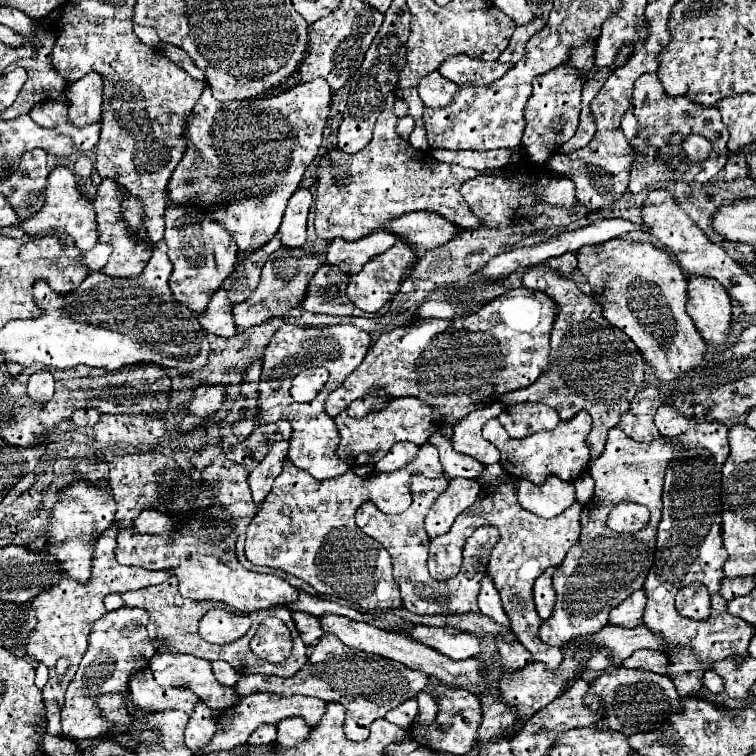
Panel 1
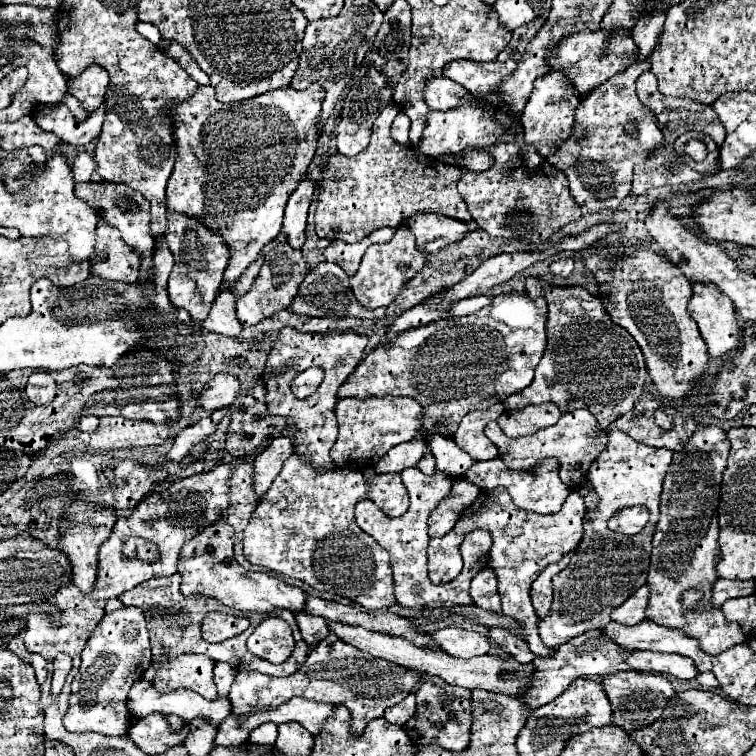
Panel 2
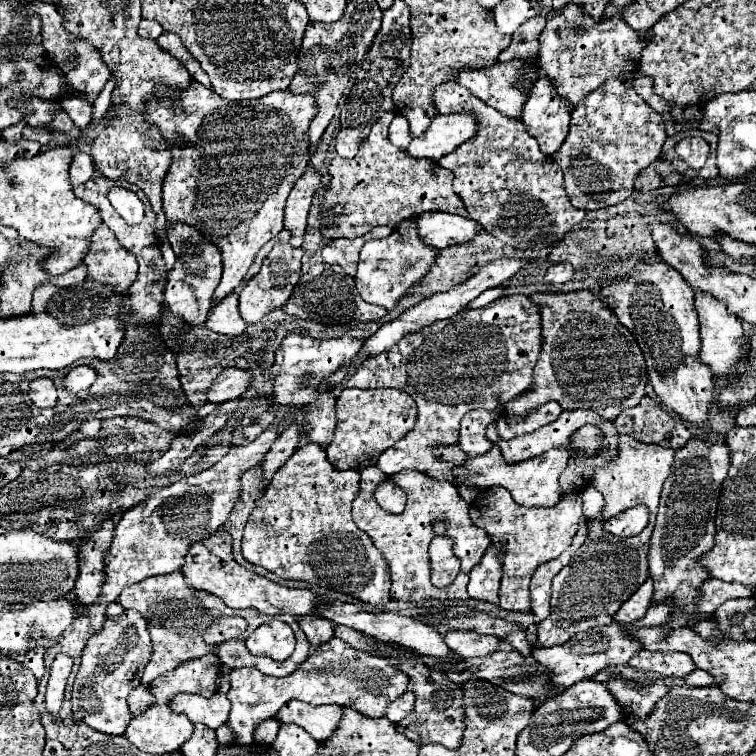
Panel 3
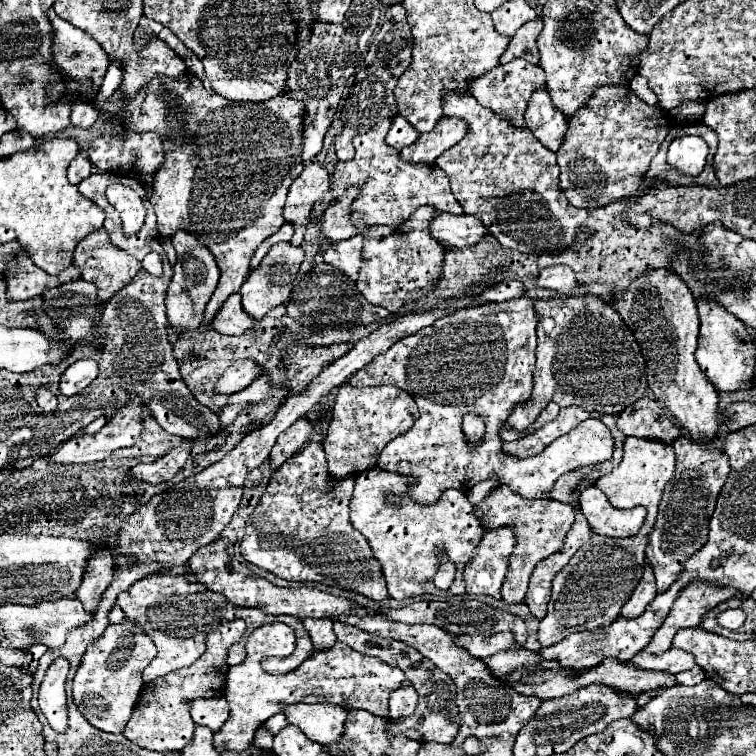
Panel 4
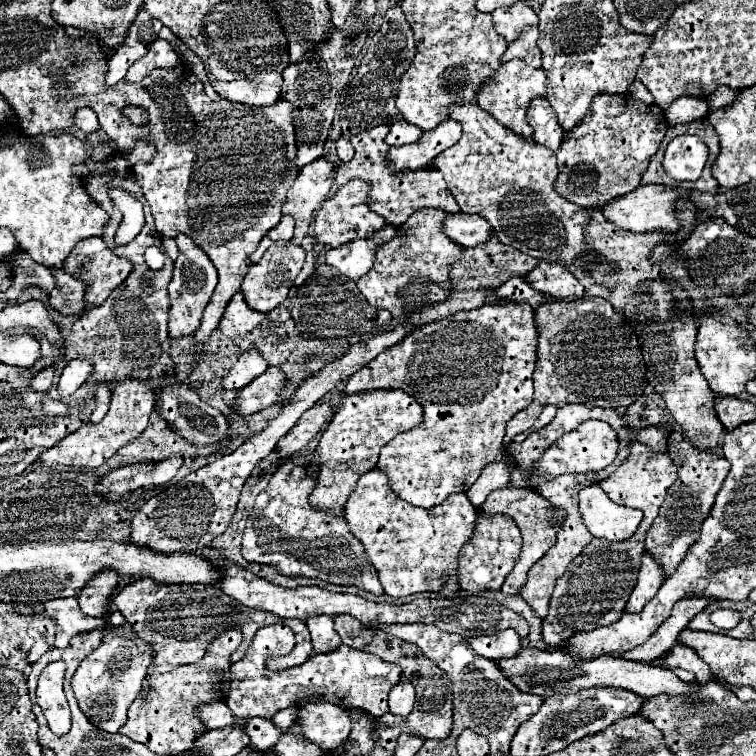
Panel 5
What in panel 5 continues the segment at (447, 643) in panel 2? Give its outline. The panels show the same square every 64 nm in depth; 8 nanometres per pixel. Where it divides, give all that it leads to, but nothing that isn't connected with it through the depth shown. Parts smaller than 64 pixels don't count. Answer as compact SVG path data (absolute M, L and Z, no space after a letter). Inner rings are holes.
M502 630L494 636L476 636L468 640L470 648L484 658L496 660L496 658L512 658L522 648L522 640L514 630Z

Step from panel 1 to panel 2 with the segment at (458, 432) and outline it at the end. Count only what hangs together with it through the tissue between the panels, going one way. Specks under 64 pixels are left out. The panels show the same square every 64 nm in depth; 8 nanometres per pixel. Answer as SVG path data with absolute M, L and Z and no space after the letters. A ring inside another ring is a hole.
M494 404L486 410L474 410L468 412L456 434L452 436L452 440L458 444L458 448L462 448L464 452L468 452L474 460L492 460L498 456L498 448L484 436L484 426L490 420L496 420L500 414L504 412L504 404Z

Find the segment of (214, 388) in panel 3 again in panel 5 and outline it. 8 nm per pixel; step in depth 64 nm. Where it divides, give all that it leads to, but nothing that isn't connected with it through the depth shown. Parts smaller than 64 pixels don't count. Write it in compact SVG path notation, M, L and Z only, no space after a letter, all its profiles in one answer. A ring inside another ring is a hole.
M248 350L244 352L236 364L228 370L228 374L222 378L222 388L224 390L242 390L244 386L248 386L258 374L266 372L268 364L266 360L256 352L256 350Z

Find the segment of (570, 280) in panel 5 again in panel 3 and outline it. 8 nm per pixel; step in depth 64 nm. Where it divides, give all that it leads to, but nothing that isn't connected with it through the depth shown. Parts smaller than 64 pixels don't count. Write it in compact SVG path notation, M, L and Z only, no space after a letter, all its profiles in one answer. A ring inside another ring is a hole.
M560 262L560 264L554 264L554 266L548 268L548 272L546 272L546 276L544 276L544 282L546 282L546 284L554 284L554 286L566 284L566 282L570 282L572 274L574 274L572 264Z

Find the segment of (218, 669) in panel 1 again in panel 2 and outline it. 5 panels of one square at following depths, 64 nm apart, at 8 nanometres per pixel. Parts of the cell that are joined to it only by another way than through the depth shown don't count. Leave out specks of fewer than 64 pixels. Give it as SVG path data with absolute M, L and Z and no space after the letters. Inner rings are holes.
M216 662L216 666L214 666L214 682L218 686L220 696L228 696L234 678L236 678L236 670L228 662Z

